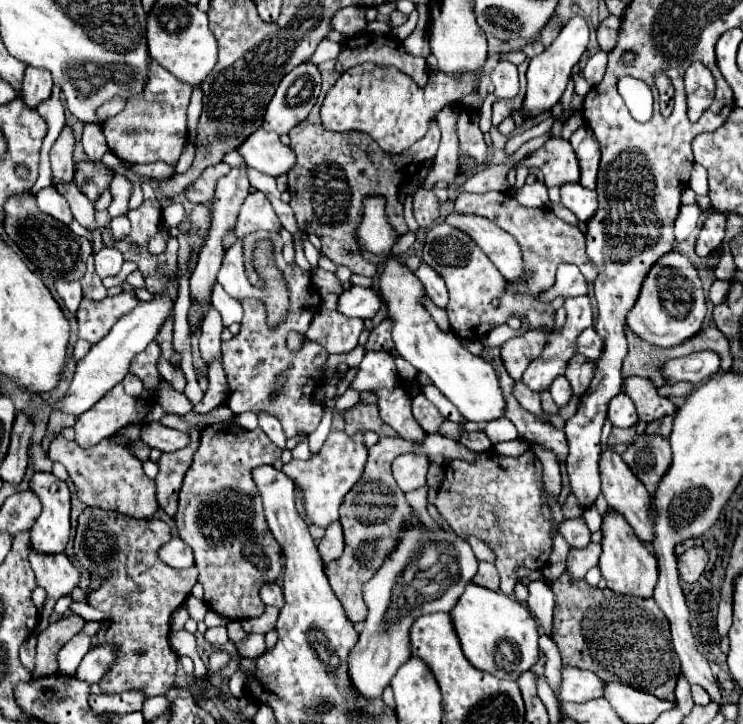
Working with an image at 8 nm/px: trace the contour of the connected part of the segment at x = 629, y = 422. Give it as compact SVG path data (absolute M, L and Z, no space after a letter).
M617 394L609 402L609 414L607 416L613 422L613 426L617 426L617 428L631 428L639 422L637 410L635 410L635 406L627 394Z

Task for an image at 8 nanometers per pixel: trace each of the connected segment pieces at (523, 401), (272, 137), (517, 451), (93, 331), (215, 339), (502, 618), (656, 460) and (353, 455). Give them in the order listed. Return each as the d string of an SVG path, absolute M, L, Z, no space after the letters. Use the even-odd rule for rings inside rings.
M521 380L515 382L513 386L513 396L517 398L517 402L531 414L537 414L539 418L545 418L545 414L541 414L541 402L539 402L539 394L529 390Z
M263 128L253 132L237 152L251 168L273 178L287 174L295 166L295 152L279 140L279 134Z
M521 438L493 445L494 452L505 456L521 456L528 449L529 446Z
M121 292L117 296L107 296L101 302L93 302L89 298L83 298L77 310L77 322L79 322L79 338L87 340L89 344L95 344L103 336L109 334L113 324L133 310L137 306L137 298L129 292Z
M211 308L203 320L201 336L199 336L201 360L205 366L213 364L215 360L221 360L221 332L223 332L221 316L215 308Z
M469 582L463 596L449 614L453 618L465 658L477 670L483 670L497 678L517 680L523 672L531 670L537 664L539 660L537 622L527 610L527 606L523 606L515 598L505 596L501 592L485 590L483 586Z
M641 434L635 440L635 444L627 448L623 460L627 462L631 472L645 484L645 488L653 494L657 490L659 480L671 466L669 440L665 436Z
M331 432L321 452L315 454L311 460L291 460L283 466L283 472L303 488L305 508L311 524L327 528L331 522L339 520L339 506L357 478L361 478L367 454L369 452L363 446L363 434L357 434L357 438L349 438L345 432Z

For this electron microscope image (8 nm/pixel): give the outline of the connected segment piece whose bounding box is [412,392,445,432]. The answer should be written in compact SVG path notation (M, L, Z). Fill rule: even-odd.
M421 392L412 400L412 412L415 420L417 420L425 432L437 432L437 428L445 420L439 414L439 410Z

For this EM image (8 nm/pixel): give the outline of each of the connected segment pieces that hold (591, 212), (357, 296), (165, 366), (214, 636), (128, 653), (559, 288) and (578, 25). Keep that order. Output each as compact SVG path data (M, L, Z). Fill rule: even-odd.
M581 184L561 186L561 204L569 208L579 222L587 224L597 212L597 194L593 190L585 190Z
M351 286L349 290L343 290L343 294L339 296L337 310L345 316L369 320L379 312L381 304L383 304L383 300L381 300L377 290Z
M160 357L158 361L158 370L176 391L183 392L186 386L186 378L181 369L173 368L168 360Z
M217 626L217 628L209 628L205 634L205 640L211 642L213 646L225 646L229 642L227 638L227 628L225 626Z
M85 508L79 518L75 556L83 568L105 576L105 584L91 594L89 604L115 616L105 640L117 646L117 662L99 684L107 694L141 690L151 698L173 686L179 658L169 646L171 616L189 598L197 582L197 568L175 570L163 564L159 550L169 540L171 528L157 518L123 518L123 514L97 508Z
M561 264L557 268L557 280L549 292L542 292L538 295L540 302L551 302L555 296L585 296L587 294L587 282L577 266L573 264Z
M573 16L563 26L563 30L555 38L555 42L543 54L539 54L531 60L529 70L527 70L527 98L525 98L525 112L529 118L543 114L545 110L551 110L557 104L557 100L565 92L571 70L581 60L587 44L589 44L589 24L583 16Z

